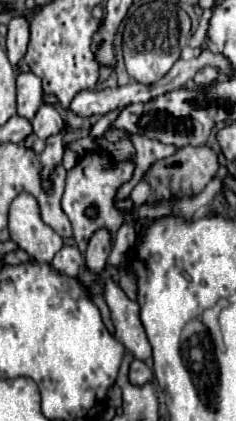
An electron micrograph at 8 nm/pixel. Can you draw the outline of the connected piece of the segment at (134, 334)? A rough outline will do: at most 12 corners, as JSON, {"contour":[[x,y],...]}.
{"contour":[[112,276],[102,294],[112,314],[114,336],[134,358],[152,348],[142,328],[138,302]]}

